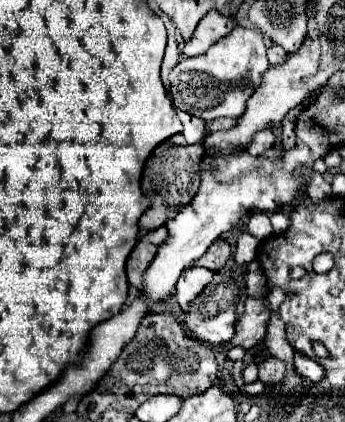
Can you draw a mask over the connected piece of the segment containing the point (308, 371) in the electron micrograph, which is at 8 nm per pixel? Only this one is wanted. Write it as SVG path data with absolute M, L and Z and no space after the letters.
M299 352L295 354L295 368L297 368L299 374L303 374L303 376L305 376L307 380L311 380L311 382L319 382L319 380L325 378L323 366L317 364L315 360L311 360L311 358L299 354Z

